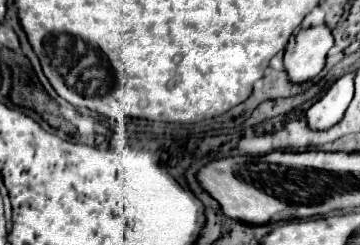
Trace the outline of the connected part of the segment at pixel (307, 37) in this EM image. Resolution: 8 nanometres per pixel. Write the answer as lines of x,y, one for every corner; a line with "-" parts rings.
313,26
309,30
299,30
295,36
295,46
285,52
283,64
289,82
303,84
315,78
323,66
329,48
333,46
333,36
327,26

